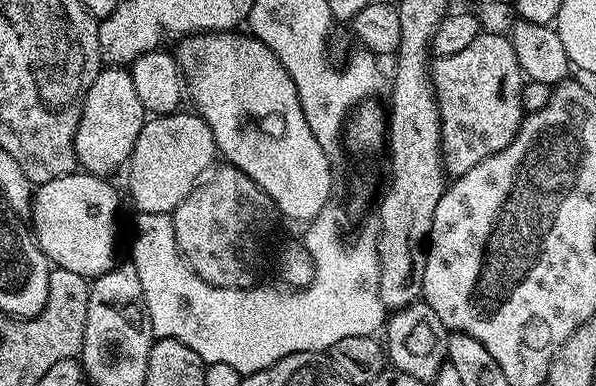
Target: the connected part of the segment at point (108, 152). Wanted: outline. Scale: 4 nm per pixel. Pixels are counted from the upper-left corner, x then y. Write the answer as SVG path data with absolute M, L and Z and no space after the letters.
M107 66L99 71L97 74L97 78L91 83L89 86L89 90L83 93L81 97L81 107L78 109L79 113L79 125L75 130L75 159L77 161L78 167L82 169L82 171L90 172L93 176L101 176L104 178L110 177L110 172L115 172L124 167L131 159L131 151L133 150L133 146L137 142L137 134L141 134L141 130L143 129L143 125L145 123L145 113L143 107L141 106L141 98L137 98L137 89L133 86L133 78L131 77L130 71L126 67L123 66Z

